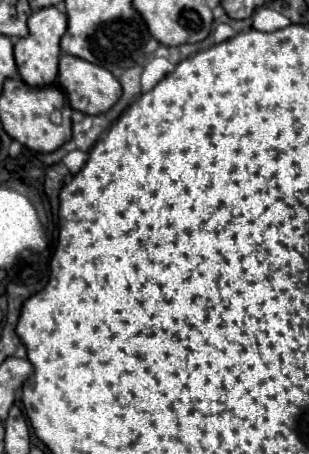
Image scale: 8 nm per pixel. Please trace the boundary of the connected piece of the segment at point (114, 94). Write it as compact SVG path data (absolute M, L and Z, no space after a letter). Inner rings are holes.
M62 54L60 56L60 72L58 72L58 84L66 92L70 106L84 114L104 114L108 112L122 96L120 82L102 66L96 66L92 62L86 62L82 58Z

